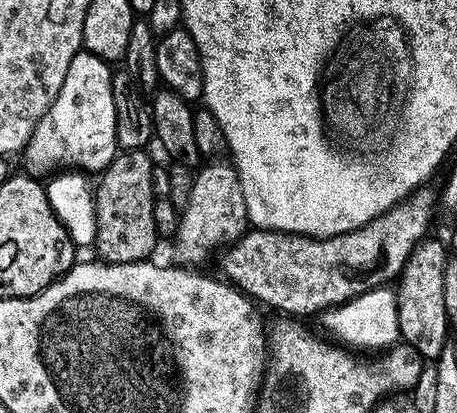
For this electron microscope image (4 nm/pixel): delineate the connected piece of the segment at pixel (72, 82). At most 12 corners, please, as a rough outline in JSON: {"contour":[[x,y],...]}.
{"contour":[[80,51],[24,149],[31,171],[116,160],[109,61]]}

